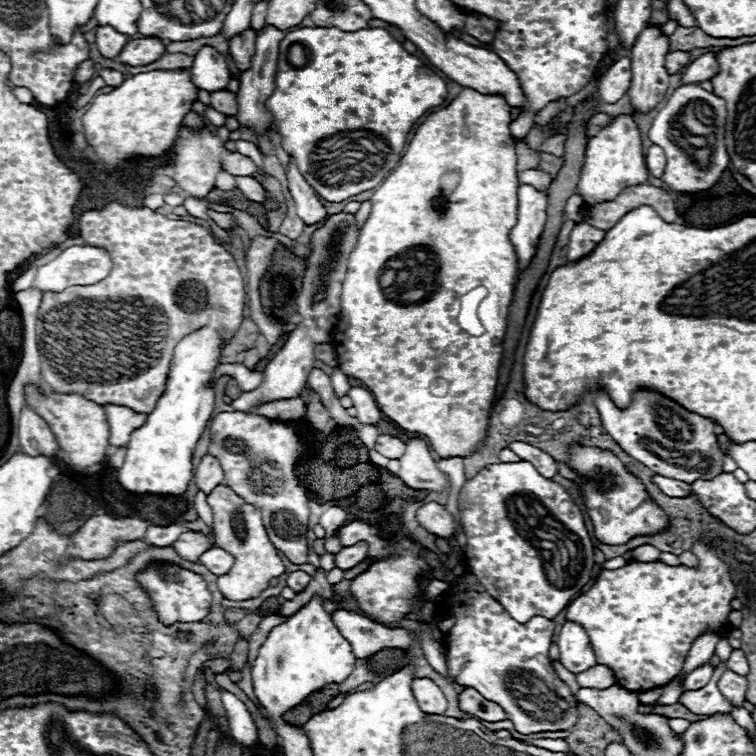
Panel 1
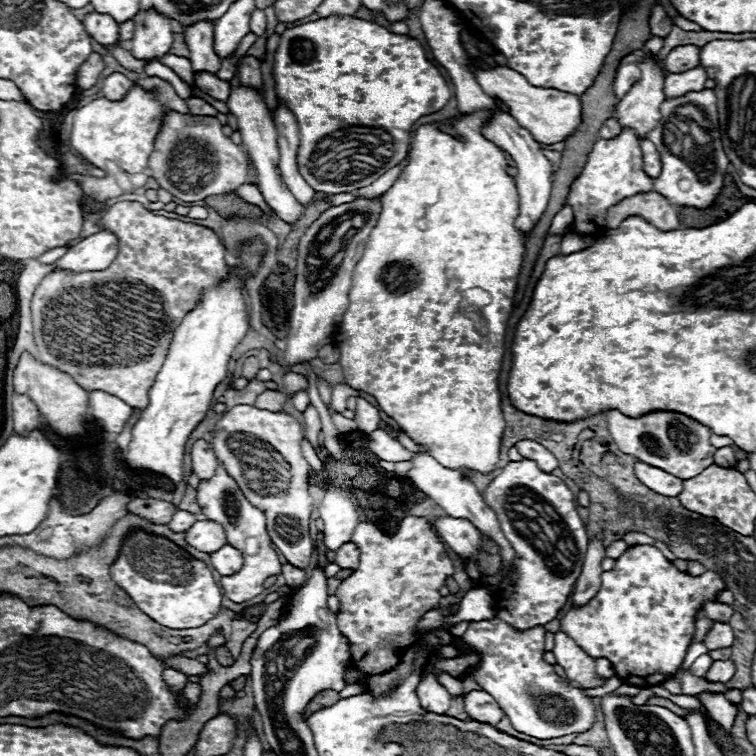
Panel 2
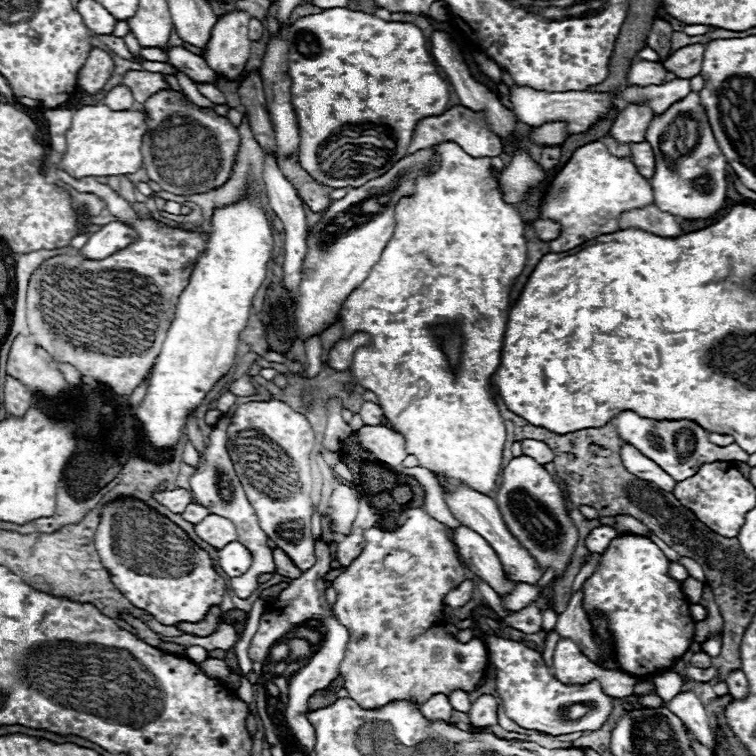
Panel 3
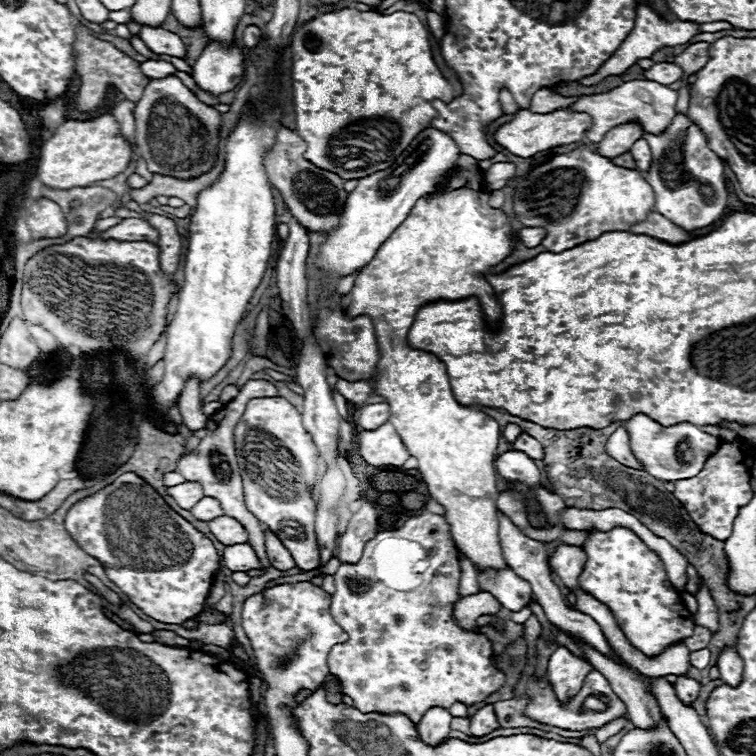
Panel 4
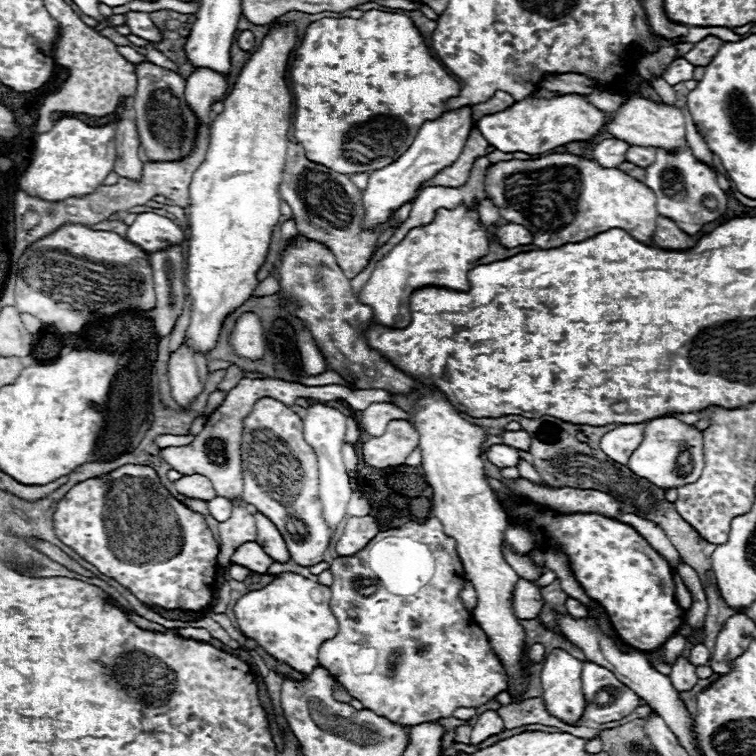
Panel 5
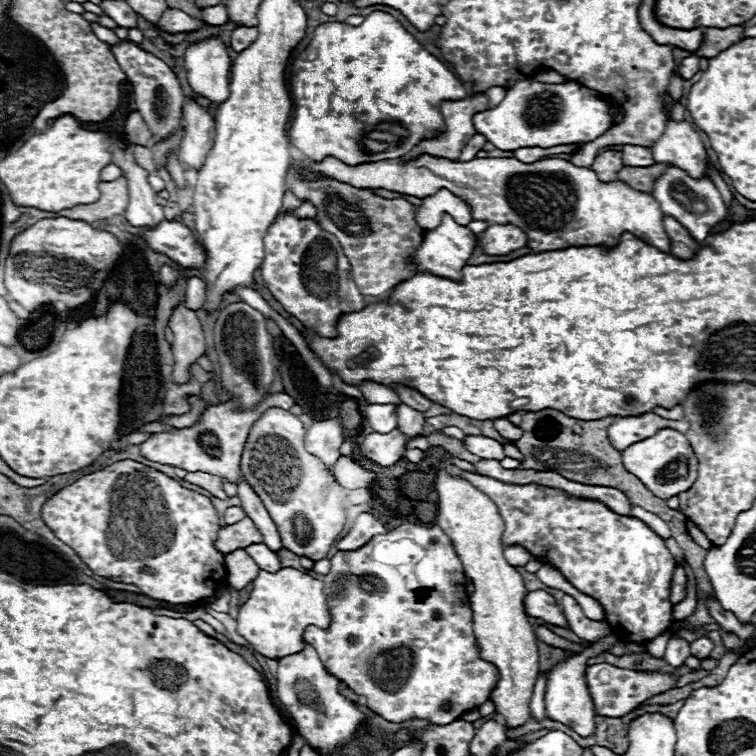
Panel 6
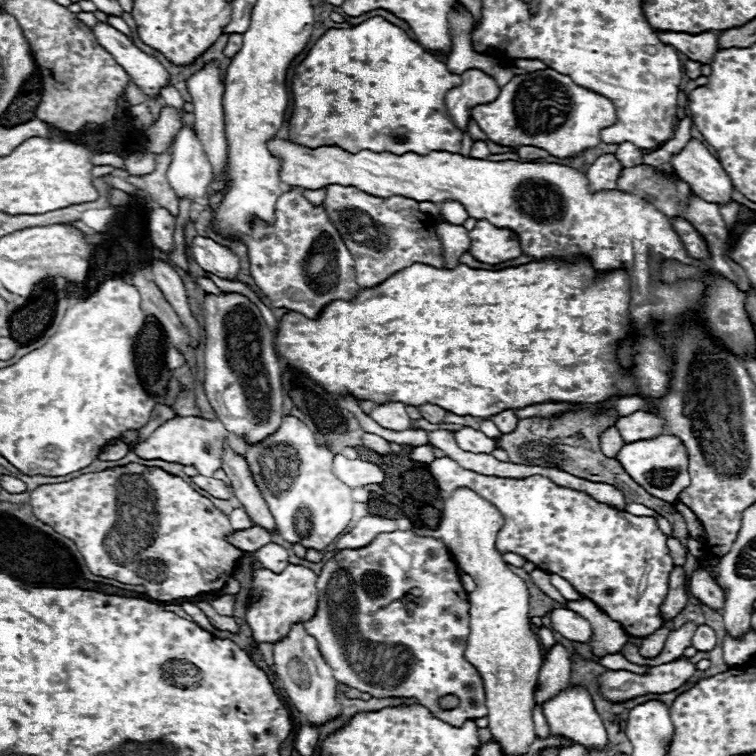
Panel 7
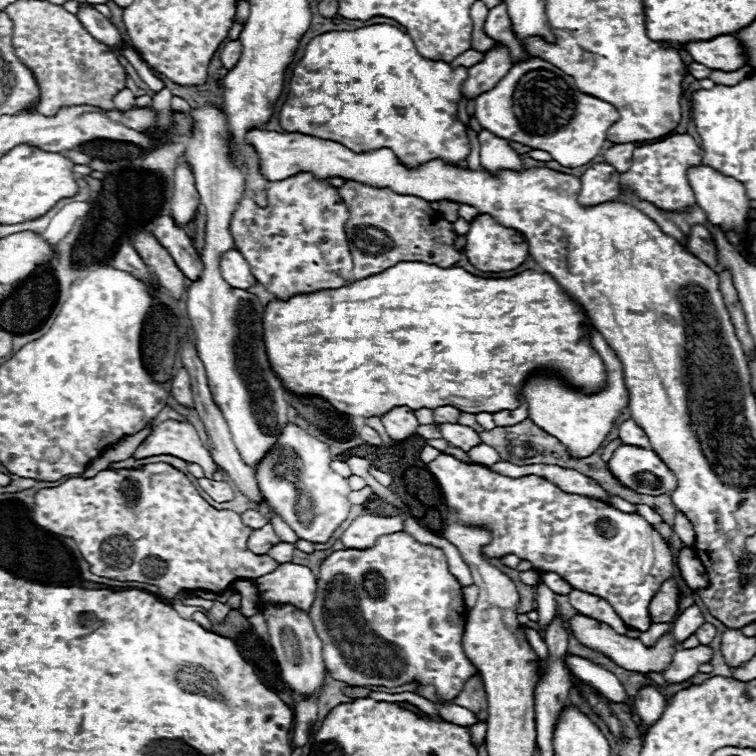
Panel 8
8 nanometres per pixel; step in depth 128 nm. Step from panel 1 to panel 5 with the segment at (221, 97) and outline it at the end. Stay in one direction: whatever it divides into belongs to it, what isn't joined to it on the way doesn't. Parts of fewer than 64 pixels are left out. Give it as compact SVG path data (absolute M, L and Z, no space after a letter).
M128 12L128 26L132 30L132 34L152 42L152 44L158 44L162 40L162 32L156 28L156 24L150 20L150 16L146 12Z

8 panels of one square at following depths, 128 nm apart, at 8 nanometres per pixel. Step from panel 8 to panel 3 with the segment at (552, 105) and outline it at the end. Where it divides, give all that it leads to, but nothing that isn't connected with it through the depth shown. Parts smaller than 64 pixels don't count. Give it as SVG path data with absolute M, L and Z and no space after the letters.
M552 122L552 124L544 124L540 128L532 130L530 138L524 140L532 140L536 144L544 144L544 146L554 146L554 144L562 144L566 140L566 128L562 122Z

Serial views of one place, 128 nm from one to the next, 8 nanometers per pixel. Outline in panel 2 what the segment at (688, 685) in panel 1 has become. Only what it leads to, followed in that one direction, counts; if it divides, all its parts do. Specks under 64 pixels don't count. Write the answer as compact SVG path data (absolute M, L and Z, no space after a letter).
M702 654L700 658L696 658L694 660L694 664L690 666L690 672L692 672L692 676L696 676L696 678L706 678L706 672L708 672L708 668L712 666L712 658L710 658L710 654Z

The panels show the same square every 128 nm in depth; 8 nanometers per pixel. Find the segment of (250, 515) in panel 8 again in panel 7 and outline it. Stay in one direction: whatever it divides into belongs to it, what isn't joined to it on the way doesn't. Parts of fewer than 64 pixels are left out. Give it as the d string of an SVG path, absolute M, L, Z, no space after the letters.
M236 508L236 510L232 510L232 512L228 514L228 518L230 518L230 524L234 526L234 530L244 530L244 528L254 526L252 520L248 518L248 514L246 514L244 508Z

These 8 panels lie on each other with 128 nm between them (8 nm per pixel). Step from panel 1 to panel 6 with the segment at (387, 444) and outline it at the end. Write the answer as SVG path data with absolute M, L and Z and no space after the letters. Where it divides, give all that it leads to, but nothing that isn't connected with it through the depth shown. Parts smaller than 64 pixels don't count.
M394 428L388 434L380 434L380 432L372 432L364 438L364 442L360 444L362 452L366 458L370 458L372 462L380 464L380 466L392 466L396 464L400 458L404 458L406 454L406 442L410 442L412 438L404 436L398 428Z

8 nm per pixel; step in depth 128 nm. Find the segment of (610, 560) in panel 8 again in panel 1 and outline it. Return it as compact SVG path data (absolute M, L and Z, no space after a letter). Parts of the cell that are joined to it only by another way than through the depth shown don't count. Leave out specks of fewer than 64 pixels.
M700 542L700 548L704 548L704 560L700 560L696 568L632 560L618 570L602 570L596 578L596 584L566 608L566 620L578 622L588 632L596 662L610 666L616 676L616 684L634 692L666 686L682 670L684 658L700 634L706 630L716 634L730 630L730 602L736 598L732 570L722 558L718 558L710 544Z

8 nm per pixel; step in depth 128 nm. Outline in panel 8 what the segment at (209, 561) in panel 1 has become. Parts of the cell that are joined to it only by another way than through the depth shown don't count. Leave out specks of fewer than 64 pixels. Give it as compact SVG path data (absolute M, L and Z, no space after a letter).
M280 542L280 544L272 546L266 554L270 554L270 558L274 558L278 564L286 564L286 562L292 560L292 552L294 552L294 546L292 544Z

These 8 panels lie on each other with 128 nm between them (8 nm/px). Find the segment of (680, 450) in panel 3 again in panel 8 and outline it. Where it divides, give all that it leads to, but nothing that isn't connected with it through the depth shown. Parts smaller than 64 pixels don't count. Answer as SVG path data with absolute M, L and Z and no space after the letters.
M622 444L616 448L608 466L626 488L640 494L672 494L678 486L676 476L654 450Z

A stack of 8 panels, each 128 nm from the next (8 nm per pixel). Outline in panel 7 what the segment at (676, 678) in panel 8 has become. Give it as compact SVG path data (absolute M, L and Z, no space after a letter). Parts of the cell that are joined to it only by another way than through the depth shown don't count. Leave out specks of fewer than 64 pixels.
M684 656L668 664L652 666L646 674L606 670L598 676L598 688L604 700L632 700L644 694L664 694L686 684L694 670L696 668Z

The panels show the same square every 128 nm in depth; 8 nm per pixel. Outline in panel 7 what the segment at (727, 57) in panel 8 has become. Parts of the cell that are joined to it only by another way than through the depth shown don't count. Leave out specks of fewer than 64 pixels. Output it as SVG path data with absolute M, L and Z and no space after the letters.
M660 32L658 38L678 52L686 54L690 60L710 64L712 56L718 52L718 32L702 32L702 34L686 34L686 32Z

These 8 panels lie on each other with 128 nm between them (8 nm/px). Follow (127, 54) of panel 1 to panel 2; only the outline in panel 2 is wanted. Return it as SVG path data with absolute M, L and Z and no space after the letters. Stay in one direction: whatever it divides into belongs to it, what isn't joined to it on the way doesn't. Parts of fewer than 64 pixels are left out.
M150 10L132 18L136 22L134 38L130 40L130 54L138 60L152 60L164 56L172 46L172 26L162 14Z

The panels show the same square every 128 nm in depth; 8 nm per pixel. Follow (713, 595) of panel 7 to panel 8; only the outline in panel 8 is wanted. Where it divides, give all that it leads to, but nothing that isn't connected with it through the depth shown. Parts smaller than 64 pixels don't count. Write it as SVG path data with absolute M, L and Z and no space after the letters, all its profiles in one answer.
M684 548L680 552L680 558L678 558L678 568L680 568L680 574L684 578L684 582L688 584L690 590L700 590L700 588L706 588L708 586L708 574L706 574L706 568L702 566L698 554L690 548Z

